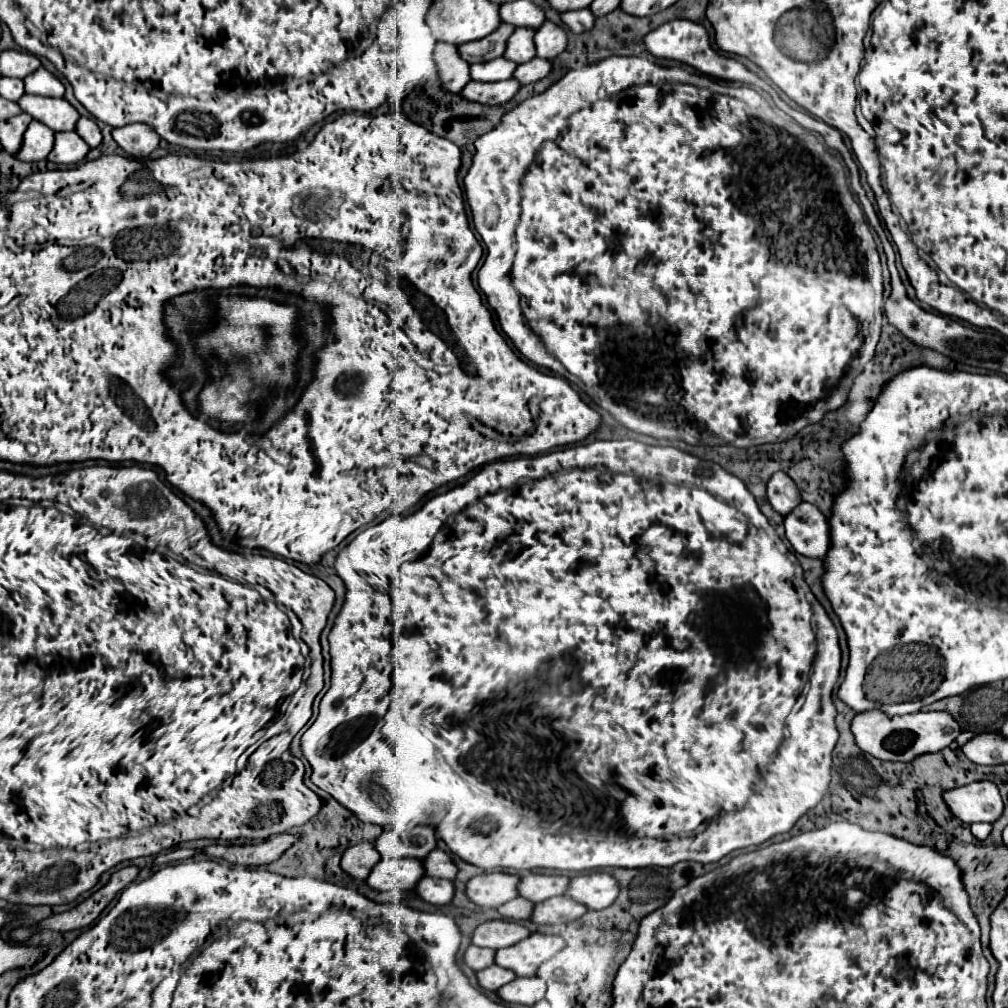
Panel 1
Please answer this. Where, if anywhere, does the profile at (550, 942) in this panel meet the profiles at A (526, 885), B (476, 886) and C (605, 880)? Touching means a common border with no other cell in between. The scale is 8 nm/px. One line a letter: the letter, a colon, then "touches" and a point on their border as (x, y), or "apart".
A: apart
B: apart
C: apart

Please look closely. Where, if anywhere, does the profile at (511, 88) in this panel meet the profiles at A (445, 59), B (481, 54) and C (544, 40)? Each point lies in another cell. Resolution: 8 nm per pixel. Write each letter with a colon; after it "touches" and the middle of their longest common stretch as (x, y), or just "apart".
A: touches (465, 86)
B: apart
C: apart

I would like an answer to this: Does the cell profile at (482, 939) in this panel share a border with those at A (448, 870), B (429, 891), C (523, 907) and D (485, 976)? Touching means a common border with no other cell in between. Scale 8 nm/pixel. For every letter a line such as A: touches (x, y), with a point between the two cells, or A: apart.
A: apart
B: apart
C: touches (511, 919)
D: apart

